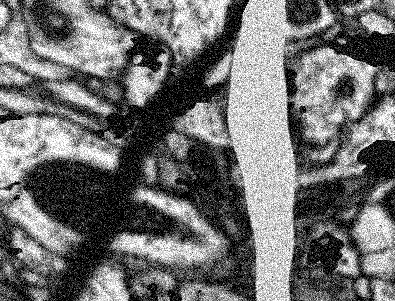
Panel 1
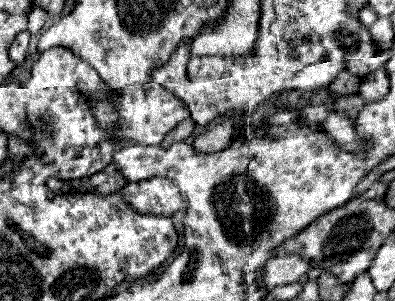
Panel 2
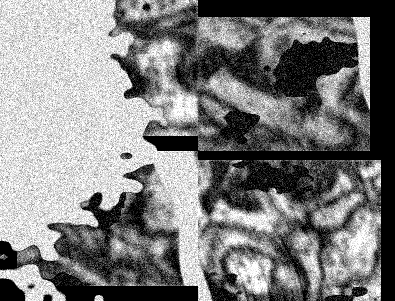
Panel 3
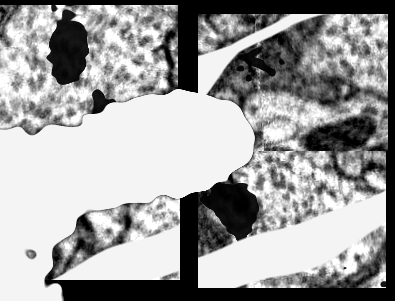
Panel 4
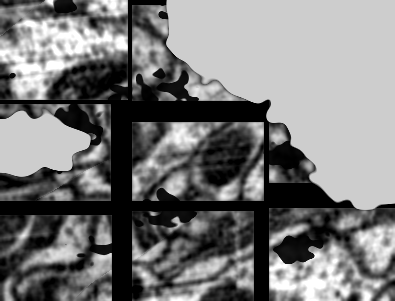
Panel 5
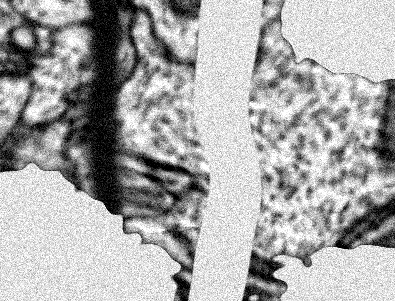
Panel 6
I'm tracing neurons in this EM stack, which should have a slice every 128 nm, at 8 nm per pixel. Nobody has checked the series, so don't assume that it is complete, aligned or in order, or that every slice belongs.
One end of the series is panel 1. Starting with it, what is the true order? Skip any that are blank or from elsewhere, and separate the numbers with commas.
1, 3, 5, 2, 6, 4

